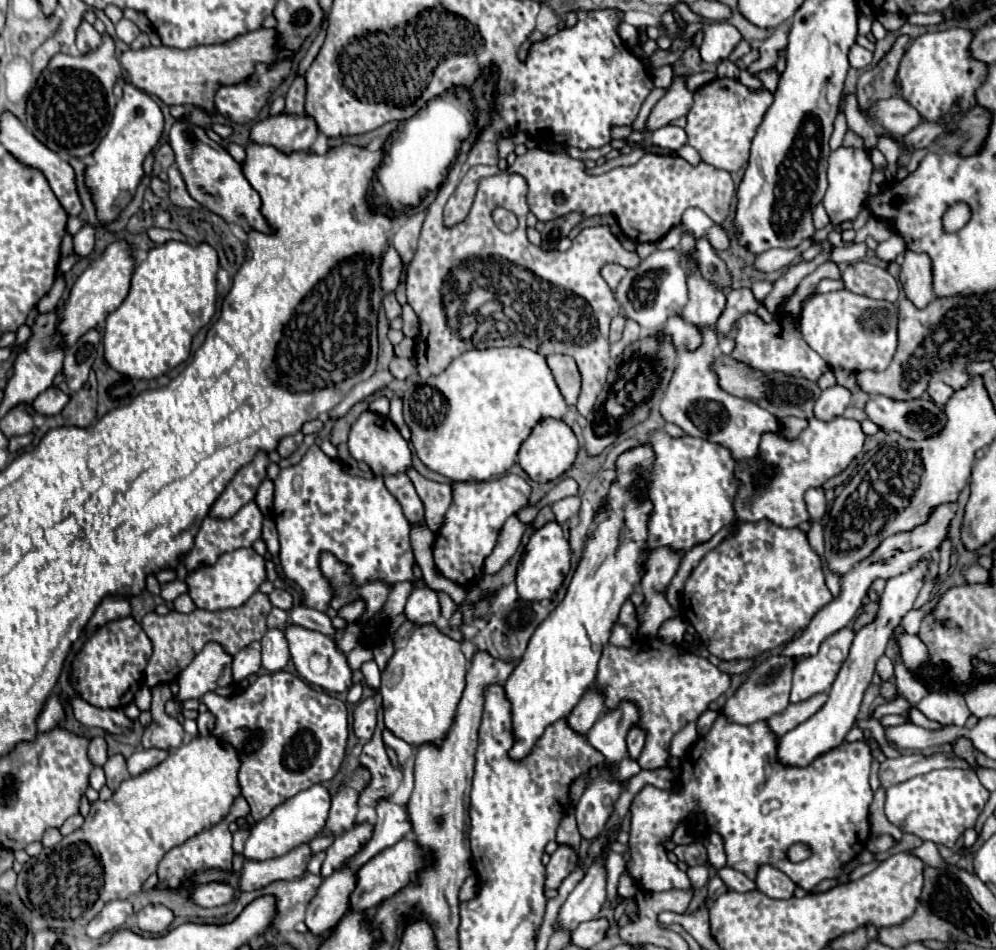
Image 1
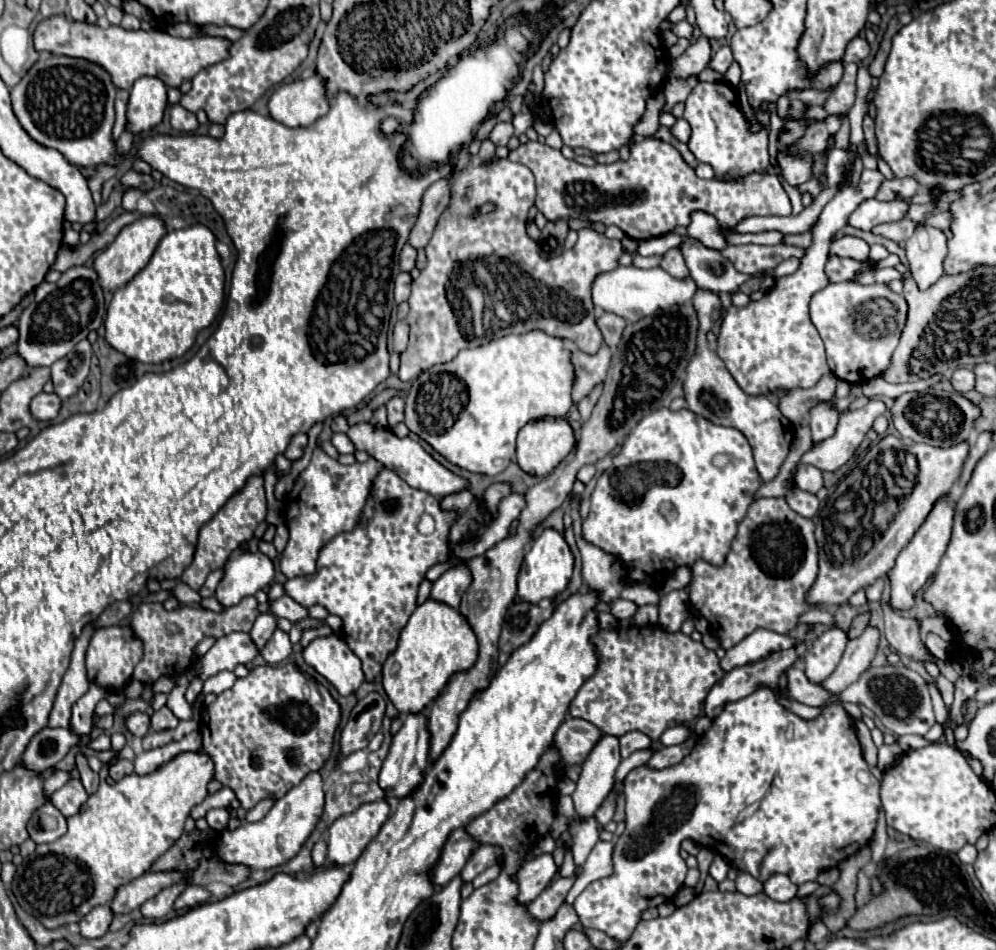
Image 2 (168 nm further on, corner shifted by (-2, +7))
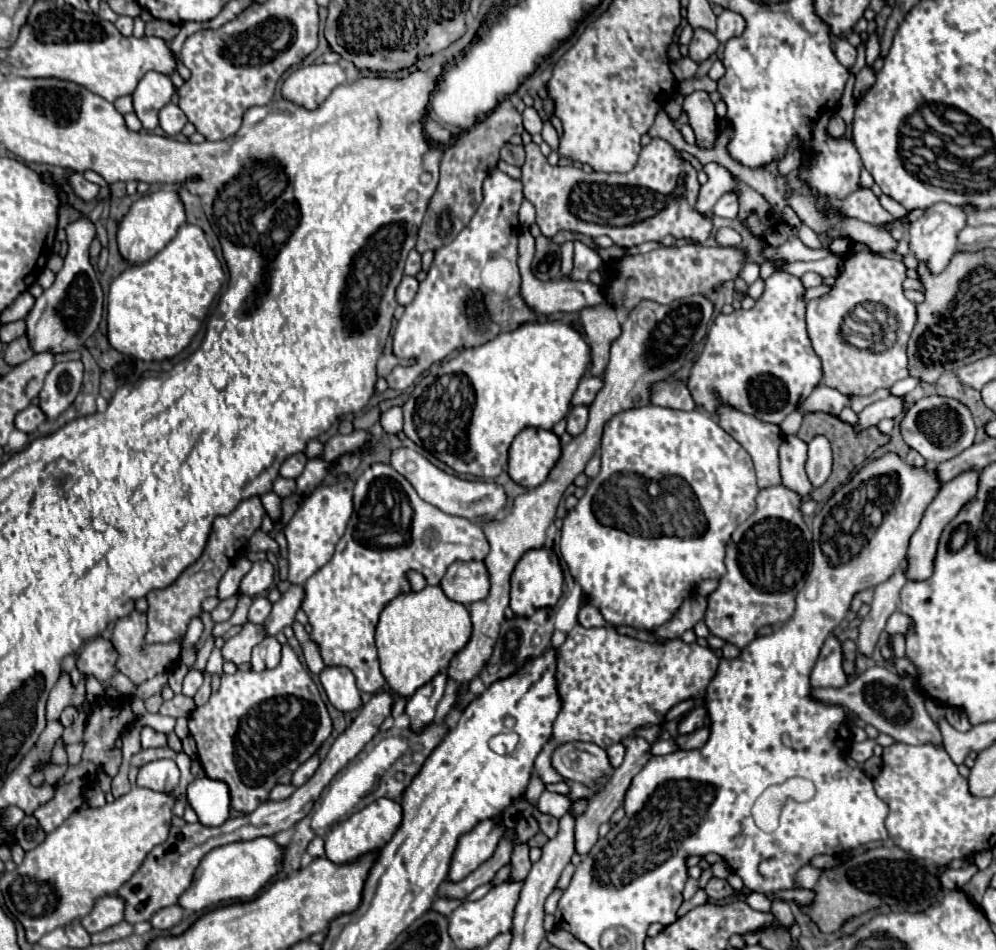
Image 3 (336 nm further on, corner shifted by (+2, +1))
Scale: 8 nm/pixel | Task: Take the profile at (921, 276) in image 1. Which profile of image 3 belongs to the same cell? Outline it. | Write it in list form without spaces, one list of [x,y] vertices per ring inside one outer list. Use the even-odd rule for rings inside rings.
[[[937,203],[929,207],[915,223],[911,223],[909,229],[909,247],[917,255],[921,263],[927,263],[933,273],[941,273],[949,261],[951,255],[957,251],[957,235],[967,225],[967,213],[961,207],[953,207],[949,203]]]

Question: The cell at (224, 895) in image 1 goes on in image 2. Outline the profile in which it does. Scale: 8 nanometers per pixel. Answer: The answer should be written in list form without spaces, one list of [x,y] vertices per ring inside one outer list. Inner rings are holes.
[[[189,885],[189,887],[177,897],[175,909],[177,909],[177,911],[181,911],[181,909],[183,909],[183,911],[185,911],[185,909],[191,909],[191,907],[197,907],[197,903],[199,903],[199,905],[207,903],[211,897],[213,897],[213,895],[211,895],[209,889],[197,887],[197,885]]]

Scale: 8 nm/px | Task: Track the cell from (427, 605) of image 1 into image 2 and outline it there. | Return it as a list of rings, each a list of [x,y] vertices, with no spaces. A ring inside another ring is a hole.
[[[461,563],[459,567],[453,567],[449,571],[445,571],[431,587],[431,595],[429,599],[433,601],[441,601],[453,609],[459,607],[461,595],[467,591],[471,583],[471,573],[467,571],[465,563]]]

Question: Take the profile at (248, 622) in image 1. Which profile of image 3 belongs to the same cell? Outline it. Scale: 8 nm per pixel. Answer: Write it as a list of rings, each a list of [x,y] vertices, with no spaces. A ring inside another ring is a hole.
[[[131,611],[127,617],[119,619],[113,627],[113,635],[111,635],[111,643],[117,651],[117,669],[127,675],[135,685],[155,677],[157,673],[165,673],[171,669],[171,665],[177,661],[179,657],[179,641],[167,643],[167,645],[147,645],[143,641],[143,635],[147,631],[147,623],[145,623],[147,615],[139,613],[139,611]]]

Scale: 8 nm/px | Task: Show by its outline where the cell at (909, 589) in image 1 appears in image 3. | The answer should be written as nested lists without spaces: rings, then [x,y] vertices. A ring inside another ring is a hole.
[[[969,469],[969,471],[963,471],[959,473],[955,479],[951,479],[949,483],[941,485],[935,499],[929,503],[929,507],[925,509],[923,513],[923,519],[921,519],[921,525],[919,529],[913,533],[911,537],[911,543],[909,543],[909,571],[907,571],[907,579],[913,579],[913,581],[923,581],[927,579],[931,573],[933,573],[933,559],[935,559],[935,553],[937,553],[937,543],[939,543],[939,537],[941,537],[941,531],[945,529],[945,525],[957,515],[957,511],[961,511],[961,507],[965,503],[969,503],[969,499],[975,497],[977,493],[977,483],[979,483],[979,471],[975,469]]]

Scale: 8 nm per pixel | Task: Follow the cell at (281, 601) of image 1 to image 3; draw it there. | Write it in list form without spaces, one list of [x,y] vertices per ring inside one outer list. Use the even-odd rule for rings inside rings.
[[[375,463],[359,475],[359,479],[355,481],[353,505],[355,511],[347,523],[345,535],[337,543],[335,555],[313,577],[307,579],[305,601],[301,609],[309,617],[309,625],[311,625],[309,639],[319,647],[323,663],[327,667],[351,669],[351,673],[357,679],[359,691],[377,693],[379,689],[385,687],[385,677],[381,675],[379,669],[379,657],[375,647],[375,625],[381,609],[399,593],[409,591],[409,581],[405,577],[405,571],[415,569],[423,573],[427,581],[433,581],[437,585],[451,563],[483,561],[485,555],[489,553],[489,543],[483,537],[481,525],[463,517],[443,513],[431,503],[425,503],[417,495],[417,491],[413,491],[413,485],[401,473],[393,471],[393,467],[387,463]]]

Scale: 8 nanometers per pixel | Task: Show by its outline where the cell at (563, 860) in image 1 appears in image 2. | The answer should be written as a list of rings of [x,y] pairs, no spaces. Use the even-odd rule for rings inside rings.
[[[551,853],[529,859],[517,873],[517,881],[519,881],[517,899],[521,903],[531,903],[551,883],[551,879],[557,875],[557,871],[559,871],[559,867],[553,861]]]

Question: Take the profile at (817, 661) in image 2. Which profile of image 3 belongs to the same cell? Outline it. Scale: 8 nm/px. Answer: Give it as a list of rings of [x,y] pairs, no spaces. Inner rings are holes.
[[[829,637],[819,653],[819,659],[811,671],[811,687],[843,687],[847,675],[843,673],[843,649],[837,637]]]

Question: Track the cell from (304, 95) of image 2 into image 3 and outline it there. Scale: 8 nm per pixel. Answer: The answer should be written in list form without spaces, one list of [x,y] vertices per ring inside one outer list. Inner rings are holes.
[[[321,63],[321,65],[305,65],[295,69],[285,81],[283,81],[283,97],[305,107],[315,109],[317,101],[319,105],[329,97],[329,93],[345,83],[345,69],[339,63]]]

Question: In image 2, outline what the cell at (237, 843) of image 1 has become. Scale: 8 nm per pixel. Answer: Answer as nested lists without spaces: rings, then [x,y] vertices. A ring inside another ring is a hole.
[[[265,799],[265,801],[257,803],[257,805],[247,813],[245,821],[249,821],[249,823],[253,823],[253,821],[261,821],[261,817],[265,817],[265,813],[269,813],[269,809],[271,809],[273,803],[275,803],[273,799]]]

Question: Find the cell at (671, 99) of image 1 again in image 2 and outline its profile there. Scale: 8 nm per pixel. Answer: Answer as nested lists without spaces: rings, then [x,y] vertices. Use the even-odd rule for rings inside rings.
[[[701,37],[697,43],[689,45],[687,51],[669,61],[669,77],[671,79],[687,79],[701,73],[711,59],[711,45],[707,37]]]

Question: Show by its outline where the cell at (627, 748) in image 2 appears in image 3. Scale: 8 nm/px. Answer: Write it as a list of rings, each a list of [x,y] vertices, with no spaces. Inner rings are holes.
[[[615,743],[607,749],[607,755],[609,755],[609,763],[611,767],[619,767],[623,763],[623,755],[625,755],[625,747],[621,743]]]

